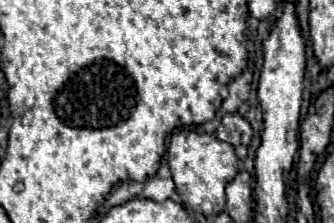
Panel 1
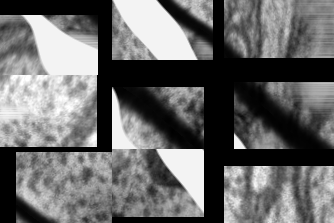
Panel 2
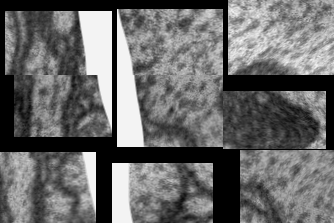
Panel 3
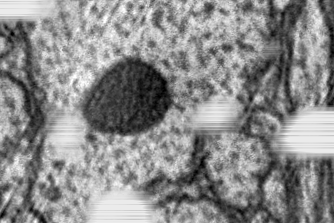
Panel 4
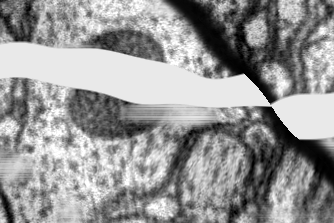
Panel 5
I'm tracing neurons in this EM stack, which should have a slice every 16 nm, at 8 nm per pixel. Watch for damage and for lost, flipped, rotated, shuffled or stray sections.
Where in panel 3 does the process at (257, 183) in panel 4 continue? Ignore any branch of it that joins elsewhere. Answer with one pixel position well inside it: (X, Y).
(141, 185)

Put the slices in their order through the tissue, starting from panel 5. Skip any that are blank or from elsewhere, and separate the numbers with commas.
5, 3, 1, 2, 4

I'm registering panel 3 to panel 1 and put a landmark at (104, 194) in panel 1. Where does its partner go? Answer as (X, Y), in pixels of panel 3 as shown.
(270, 200)

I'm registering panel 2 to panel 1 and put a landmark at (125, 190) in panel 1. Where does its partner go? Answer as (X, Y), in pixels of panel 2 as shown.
(8, 37)

